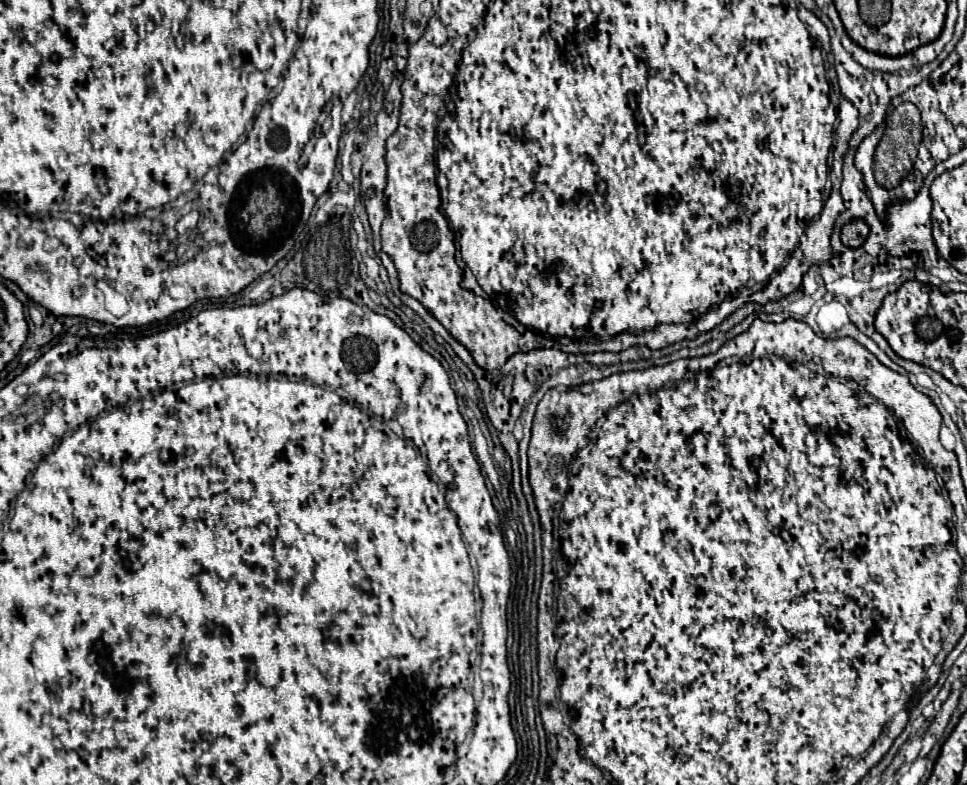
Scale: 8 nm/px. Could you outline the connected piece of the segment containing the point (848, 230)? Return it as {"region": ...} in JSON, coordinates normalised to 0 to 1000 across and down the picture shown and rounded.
{"region":[[[881,280],[879,285],[875,285],[871,290],[871,298],[869,298],[869,306],[873,313],[877,316],[889,316],[898,301],[898,288],[891,283],[891,280]]]}

